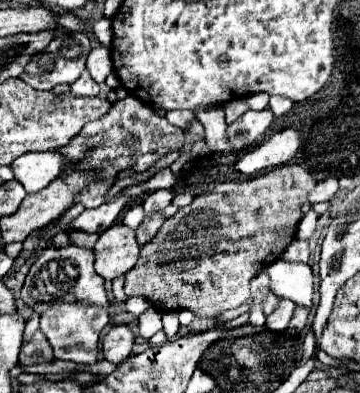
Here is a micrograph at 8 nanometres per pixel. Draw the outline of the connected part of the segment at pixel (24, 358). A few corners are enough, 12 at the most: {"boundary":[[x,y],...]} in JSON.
{"boundary":[[41,330],[23,342],[21,364],[53,360],[51,344]]}

